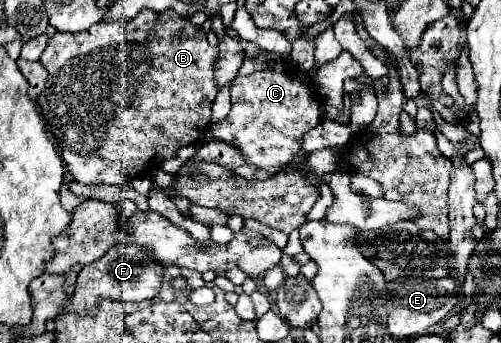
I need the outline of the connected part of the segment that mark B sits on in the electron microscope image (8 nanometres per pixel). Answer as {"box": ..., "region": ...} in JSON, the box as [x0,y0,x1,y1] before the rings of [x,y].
{"box":[38,17,218,185],"region":[[[178,17],[178,19],[154,19],[154,21],[144,21],[134,25],[134,21],[116,21],[116,23],[96,23],[90,29],[82,31],[82,33],[56,33],[42,57],[40,63],[46,67],[48,71],[48,81],[46,81],[46,89],[38,99],[42,117],[46,121],[46,131],[52,139],[52,143],[56,145],[56,151],[60,153],[62,161],[66,163],[68,171],[72,173],[74,181],[78,181],[80,185],[122,185],[128,183],[130,179],[138,177],[138,175],[150,175],[152,169],[156,165],[160,165],[160,161],[174,157],[176,151],[184,145],[194,145],[204,141],[208,123],[210,123],[210,115],[212,115],[212,103],[214,97],[218,93],[218,83],[214,79],[216,73],[216,59],[218,59],[218,45],[210,45],[202,27],[190,23],[190,19]]]}

